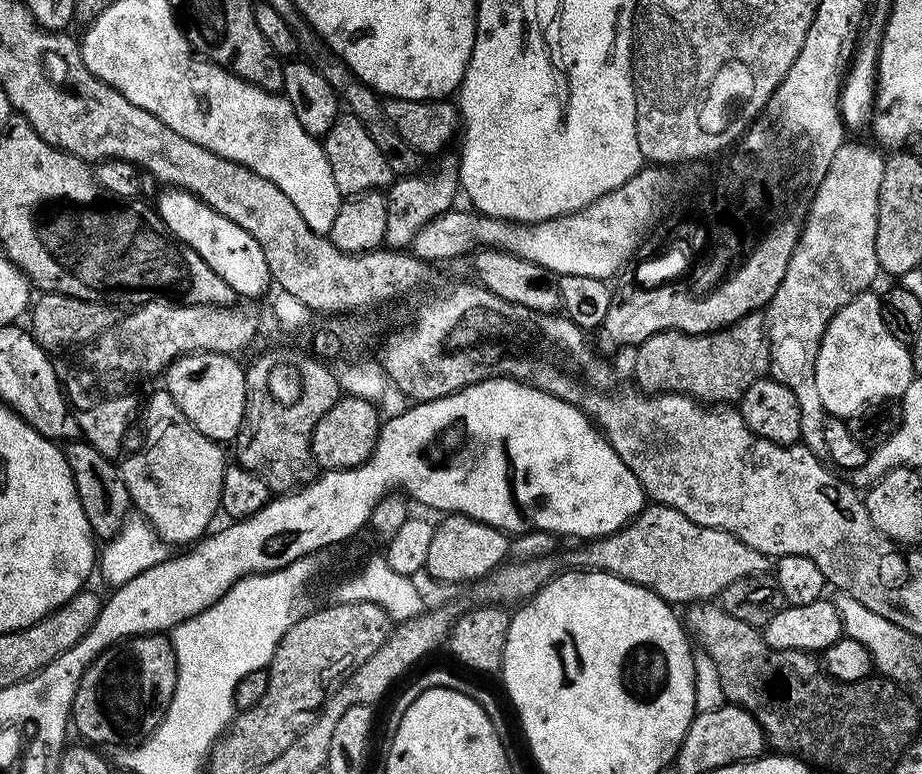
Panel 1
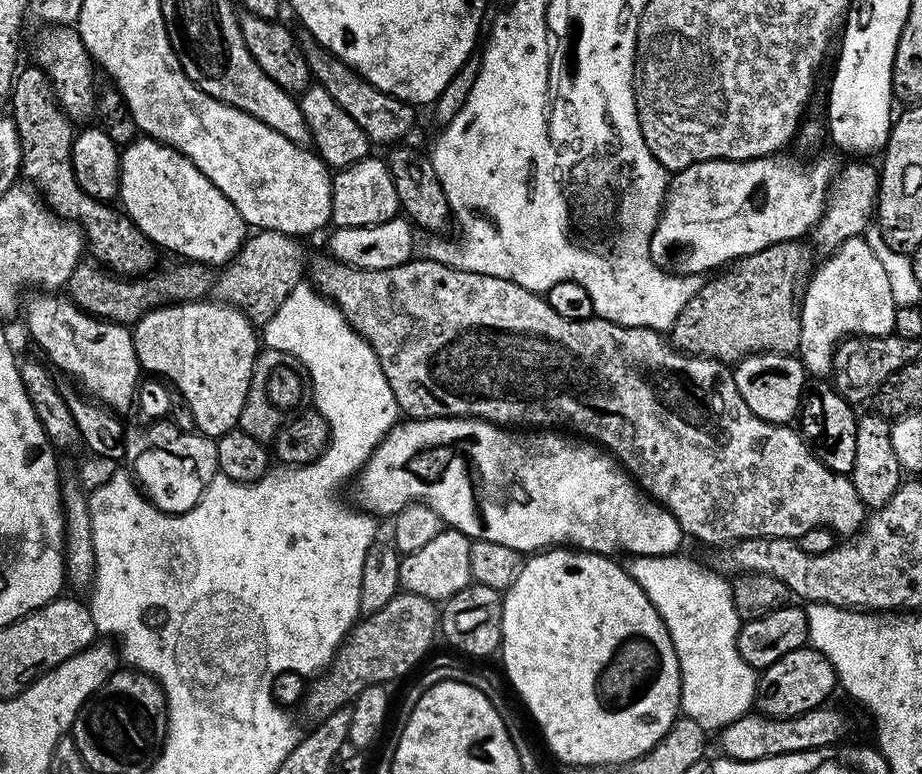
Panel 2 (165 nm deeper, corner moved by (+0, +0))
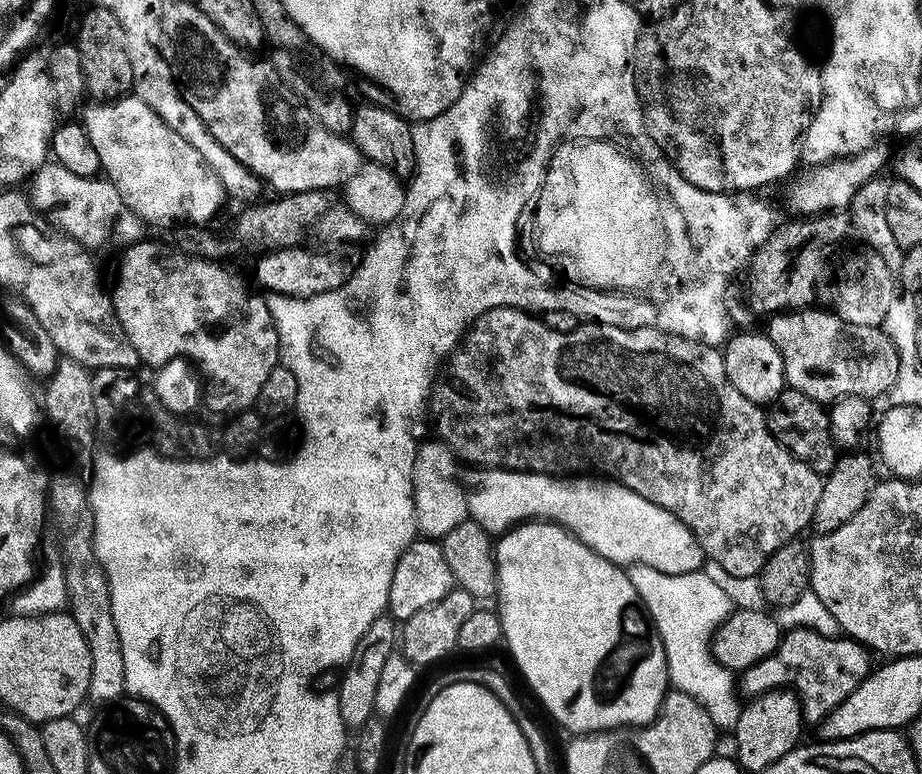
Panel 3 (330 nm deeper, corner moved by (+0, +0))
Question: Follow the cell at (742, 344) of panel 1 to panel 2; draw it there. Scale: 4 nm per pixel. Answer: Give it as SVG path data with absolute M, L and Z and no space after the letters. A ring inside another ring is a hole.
M800 240L778 242L766 250L758 250L758 254L742 257L727 270L713 275L713 280L711 277L705 282L675 318L670 329L672 347L697 356L711 356L729 366L755 352L795 353L799 346L800 309L796 283L799 282L800 271L804 268L802 245Z

